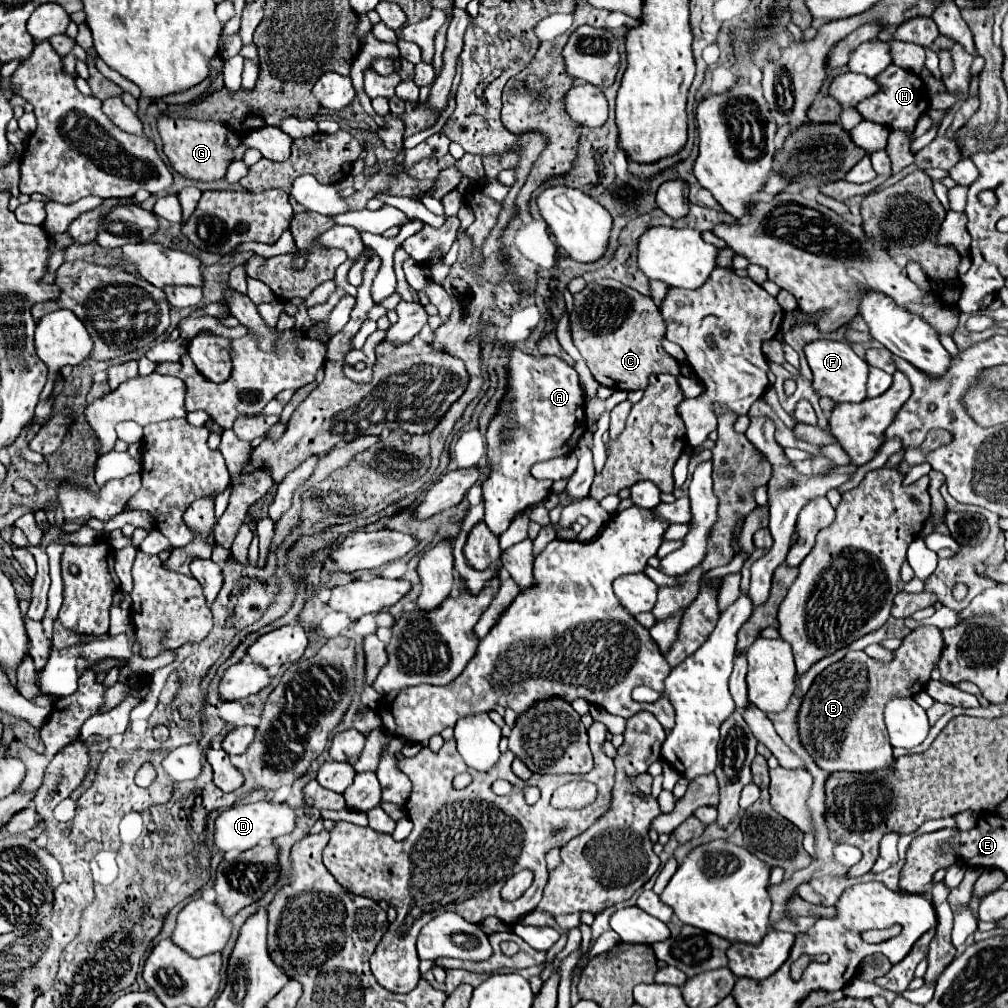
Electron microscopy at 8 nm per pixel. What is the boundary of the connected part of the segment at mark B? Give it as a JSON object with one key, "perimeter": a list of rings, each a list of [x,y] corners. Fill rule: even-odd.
{"perimeter":[[[918,626],[912,630],[894,650],[890,662],[880,662],[862,650],[850,650],[842,660],[830,664],[810,686],[802,698],[798,710],[798,738],[802,746],[814,756],[814,762],[826,770],[846,770],[846,772],[874,772],[874,770],[894,770],[892,746],[888,742],[888,732],[884,726],[884,704],[890,696],[914,696],[922,692],[930,680],[930,670],[936,666],[942,650],[942,634],[936,626]]]}

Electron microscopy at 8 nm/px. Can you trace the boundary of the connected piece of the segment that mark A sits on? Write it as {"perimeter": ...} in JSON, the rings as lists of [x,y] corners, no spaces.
{"perimeter":[[[508,348],[508,386],[506,392],[498,404],[496,414],[488,422],[486,440],[488,440],[488,468],[490,474],[482,482],[482,500],[486,506],[484,522],[490,526],[494,534],[502,534],[512,518],[526,510],[532,504],[544,502],[550,494],[552,480],[536,480],[530,474],[530,468],[538,462],[546,462],[558,456],[564,456],[572,452],[578,444],[578,438],[586,432],[586,420],[584,420],[584,390],[580,386],[578,372],[568,366],[558,356],[532,356],[522,352],[520,348]]]}

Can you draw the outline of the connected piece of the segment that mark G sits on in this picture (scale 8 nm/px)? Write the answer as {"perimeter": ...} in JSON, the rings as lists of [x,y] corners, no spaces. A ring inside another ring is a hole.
{"perimeter":[[[162,114],[158,118],[158,134],[164,142],[164,154],[168,156],[172,168],[194,180],[218,180],[226,174],[228,164],[234,160],[232,150],[226,148],[226,128],[222,124],[214,122],[200,122],[200,120],[190,120],[190,118],[170,118]]]}

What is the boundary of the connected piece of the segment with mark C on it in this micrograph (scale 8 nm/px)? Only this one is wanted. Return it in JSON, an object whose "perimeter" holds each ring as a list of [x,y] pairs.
{"perimeter":[[[598,278],[578,294],[574,294],[574,310],[570,314],[572,342],[580,350],[592,376],[614,390],[644,390],[648,376],[654,372],[678,376],[678,362],[664,352],[660,340],[666,326],[652,298],[642,296],[626,284],[612,278]]]}

